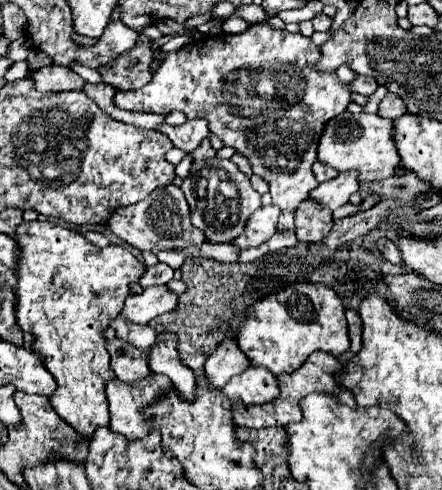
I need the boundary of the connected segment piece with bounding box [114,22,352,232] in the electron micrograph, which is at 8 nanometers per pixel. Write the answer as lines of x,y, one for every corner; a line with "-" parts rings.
260,22
242,34
206,36
176,52
168,52
164,64
156,70
148,86
130,92
116,92
114,104
122,110
134,112
166,116
172,110
180,110
188,120
206,118
210,132
220,136
226,146
244,154
250,160
254,174
262,176
270,184
272,204
282,210
278,230
294,232
292,214
296,212
296,206
318,186
312,174
312,164
316,162
324,124
346,110
352,94
348,84
342,84
336,74
320,74
318,70
312,70
312,62
316,62
318,54
318,46
314,46
310,38
288,34
286,30
272,30
266,22

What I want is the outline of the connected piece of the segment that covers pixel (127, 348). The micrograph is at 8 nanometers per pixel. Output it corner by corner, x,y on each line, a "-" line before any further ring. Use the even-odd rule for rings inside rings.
112,338
106,340
106,350
110,352
110,366
116,378
120,378
122,382
136,382
150,374
148,358
130,342

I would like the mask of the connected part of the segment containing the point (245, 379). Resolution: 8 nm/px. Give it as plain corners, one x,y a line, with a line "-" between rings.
250,364
248,370
230,378
230,382
226,382
222,392
228,398
232,396
240,398
248,406
248,404
270,402
272,398
276,398
278,386
276,386
276,376
270,370

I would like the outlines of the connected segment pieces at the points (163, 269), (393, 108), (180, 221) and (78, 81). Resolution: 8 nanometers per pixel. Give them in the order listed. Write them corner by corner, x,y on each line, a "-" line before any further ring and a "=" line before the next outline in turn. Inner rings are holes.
156,264
156,266
146,266
144,270
144,278
140,278
140,286
148,288
148,286
158,286
158,284
168,284
172,280
172,268
166,264
=
386,94
386,98
378,104
378,110
376,110
378,116
390,118
390,120
400,118
404,112
406,112
404,100
400,96
396,96
396,94
=
174,184
156,188
148,198
132,204
116,208
110,218
106,220
108,230
128,242
130,246
138,248
140,252
148,250
152,254
160,250
172,250
172,248
186,248
186,246
200,246
206,242
206,236
192,226
190,222
190,210
186,204
186,198
182,190
=
48,66
30,72
34,88
40,92
64,92
64,90
82,90
86,80
82,80
76,72
64,66

